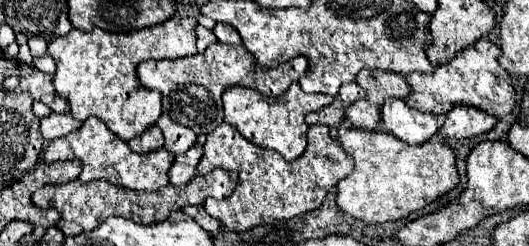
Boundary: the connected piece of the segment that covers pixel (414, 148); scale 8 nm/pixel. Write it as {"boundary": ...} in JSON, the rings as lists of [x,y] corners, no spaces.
{"boundary":[[[339,129],[339,143],[355,159],[355,171],[337,183],[337,205],[343,213],[365,223],[399,221],[459,185],[455,151],[441,139],[429,139],[423,145],[407,145],[391,133]]]}

